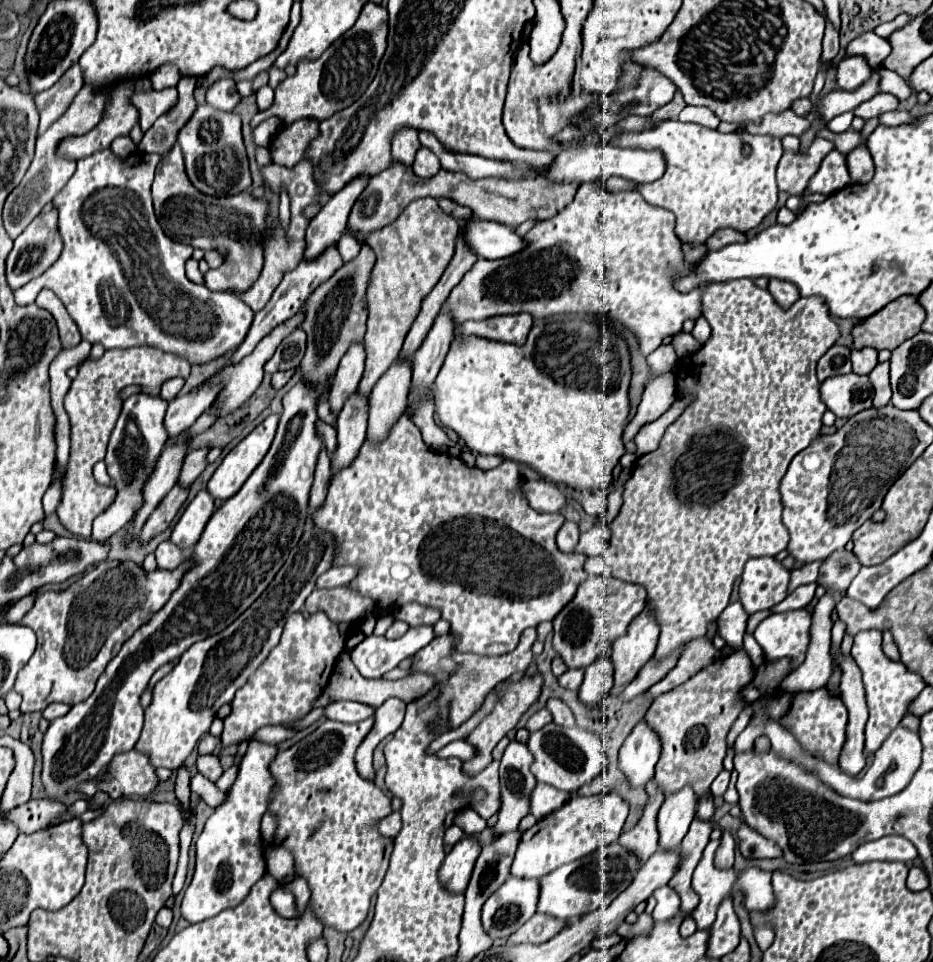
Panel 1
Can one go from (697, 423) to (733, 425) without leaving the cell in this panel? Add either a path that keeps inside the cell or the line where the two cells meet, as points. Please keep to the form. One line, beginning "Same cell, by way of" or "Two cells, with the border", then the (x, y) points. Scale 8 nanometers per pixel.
Same cell, by way of (715, 426)

